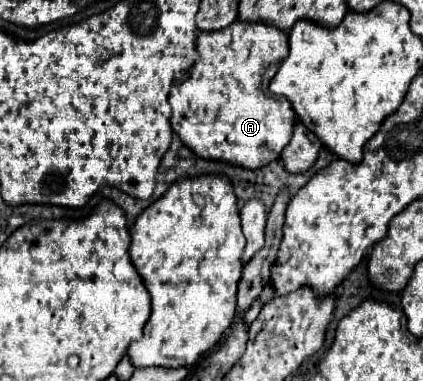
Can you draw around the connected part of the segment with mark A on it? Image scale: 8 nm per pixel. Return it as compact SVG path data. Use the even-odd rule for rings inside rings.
M234 21L230 27L214 33L200 33L196 41L198 61L188 69L170 91L170 125L180 141L202 159L216 159L244 169L260 169L278 159L292 137L296 123L294 109L282 97L268 97L268 83L288 55L288 37L284 31L264 23Z

